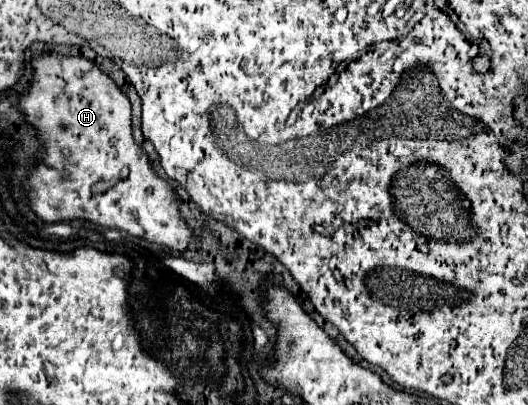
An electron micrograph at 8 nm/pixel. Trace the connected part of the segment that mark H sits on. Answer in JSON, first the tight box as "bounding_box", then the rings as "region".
{"bounding_box":[20,57,192,251],"region":[[[36,57],[34,83],[30,93],[22,97],[20,107],[46,143],[42,163],[26,183],[26,189],[30,189],[30,201],[36,205],[32,211],[38,217],[48,223],[88,219],[104,227],[118,227],[134,237],[160,243],[172,251],[184,251],[188,247],[192,235],[176,209],[174,191],[150,169],[148,157],[138,155],[138,145],[134,143],[130,129],[130,101],[94,63],[84,57]]]}

